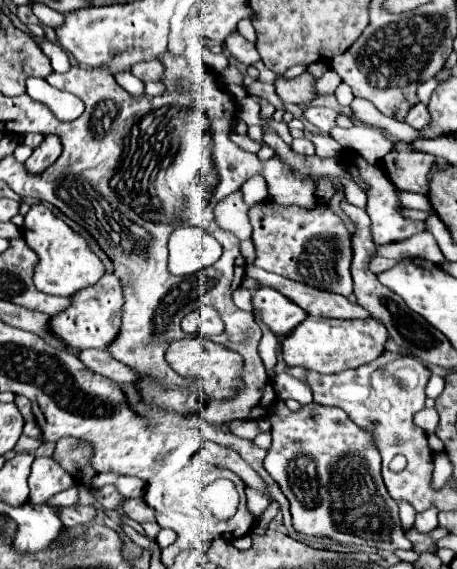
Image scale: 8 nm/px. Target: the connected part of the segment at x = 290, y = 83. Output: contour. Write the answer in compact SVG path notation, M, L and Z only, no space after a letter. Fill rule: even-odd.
M308 72L300 74L298 78L290 78L290 80L284 78L284 76L278 76L276 82L274 82L276 92L284 102L300 104L300 106L306 106L314 98L318 98L314 84L316 84L316 78Z

